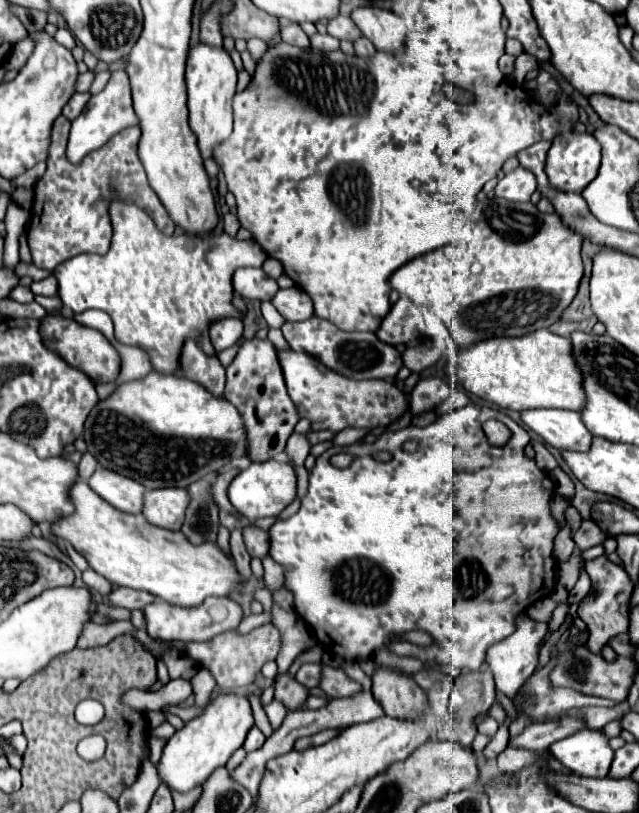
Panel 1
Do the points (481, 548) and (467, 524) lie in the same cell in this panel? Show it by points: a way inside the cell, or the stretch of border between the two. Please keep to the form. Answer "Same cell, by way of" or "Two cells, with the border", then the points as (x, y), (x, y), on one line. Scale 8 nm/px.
Same cell, by way of (466, 540)

